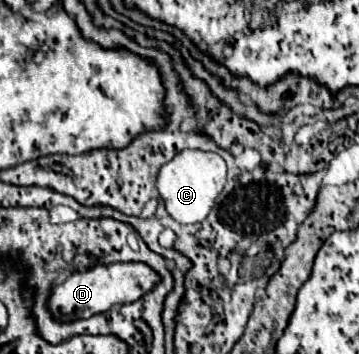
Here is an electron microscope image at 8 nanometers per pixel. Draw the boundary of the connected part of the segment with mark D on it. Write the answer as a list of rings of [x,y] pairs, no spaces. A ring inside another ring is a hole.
[[[143,263],[95,265],[87,271],[71,273],[63,283],[55,283],[51,287],[47,307],[57,321],[87,319],[91,315],[109,311],[113,305],[125,305],[125,303],[133,303],[141,299],[147,291],[153,289],[155,281],[159,281],[157,273],[149,265],[143,265]]]

